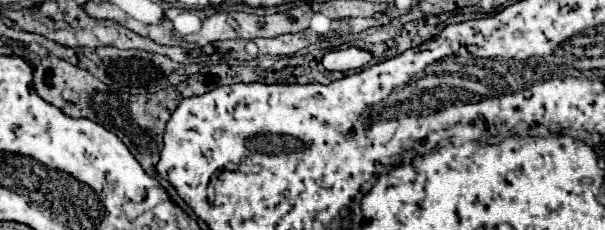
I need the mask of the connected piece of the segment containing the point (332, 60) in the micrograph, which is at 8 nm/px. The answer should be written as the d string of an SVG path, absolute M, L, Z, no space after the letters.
M346 48L346 50L332 50L324 54L322 66L326 70L336 70L336 72L346 72L346 70L358 70L366 66L372 60L372 54L360 48Z

